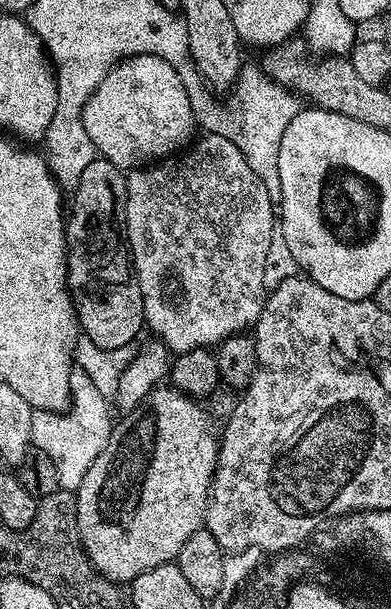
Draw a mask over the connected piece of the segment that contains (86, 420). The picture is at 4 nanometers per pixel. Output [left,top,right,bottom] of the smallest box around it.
[31,367,114,492]

